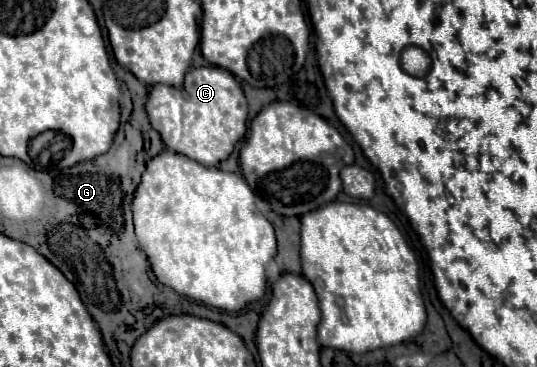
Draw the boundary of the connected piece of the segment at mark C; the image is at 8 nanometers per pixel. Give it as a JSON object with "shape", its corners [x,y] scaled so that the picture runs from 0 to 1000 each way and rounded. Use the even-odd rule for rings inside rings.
{"shape":[[[358,183],[339,237],[320,237],[294,226],[279,243],[272,275],[276,324],[283,324],[283,351],[291,351],[313,406],[346,422],[384,455],[402,455],[410,439],[425,433],[436,395],[458,368],[462,275],[443,215],[413,183]]]}

